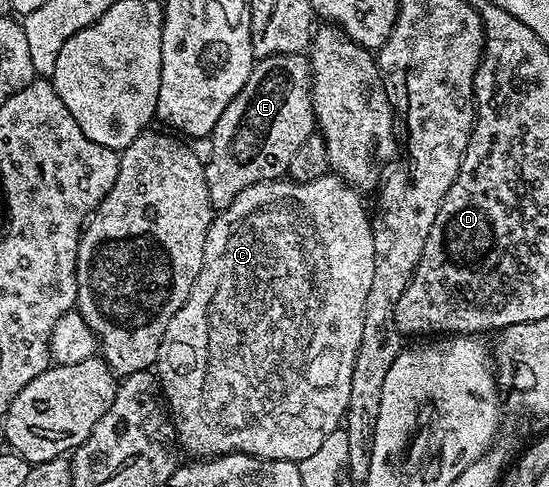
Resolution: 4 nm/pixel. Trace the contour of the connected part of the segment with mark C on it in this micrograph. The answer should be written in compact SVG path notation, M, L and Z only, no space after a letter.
M327 173L313 179L307 183L299 183L289 177L279 177L277 179L265 179L263 183L252 185L244 189L232 201L232 205L221 208L211 218L210 228L206 230L206 244L204 245L204 261L196 281L192 285L192 293L188 293L188 301L168 321L168 329L164 329L164 337L160 341L158 350L158 361L156 364L156 374L158 382L162 385L162 394L169 406L170 417L174 421L174 431L178 435L178 446L183 452L186 451L190 457L213 457L216 455L233 455L235 453L245 453L255 455L261 459L289 459L291 461L301 461L307 459L320 445L324 445L326 440L333 431L339 430L343 426L348 409L348 393L352 393L352 369L356 361L356 353L360 349L360 333L364 333L364 305L368 301L368 289L372 289L372 269L374 268L374 246L372 245L372 229L370 228L371 212L366 212L366 207L362 204L363 196L358 188L350 186L345 179L334 173Z

